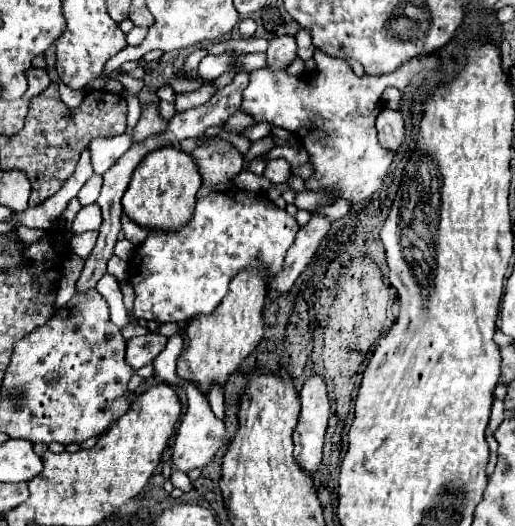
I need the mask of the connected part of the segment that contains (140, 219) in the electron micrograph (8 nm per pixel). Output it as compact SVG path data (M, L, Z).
M163 147L149 153L135 169L123 195L123 213L147 231L177 231L189 223L199 189L201 175L193 157L175 147Z

